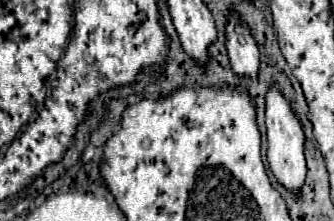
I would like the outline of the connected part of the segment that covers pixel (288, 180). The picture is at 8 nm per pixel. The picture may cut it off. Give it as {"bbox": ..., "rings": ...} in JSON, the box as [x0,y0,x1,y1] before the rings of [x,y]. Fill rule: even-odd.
{"bbox":[265,87,307,197],"rings":[[[271,87],[267,93],[267,113],[265,115],[267,115],[267,139],[269,139],[269,149],[267,149],[269,169],[277,177],[277,181],[297,197],[305,183],[305,171],[307,171],[305,155],[303,155],[303,143],[305,143],[303,127],[301,127],[299,119],[295,117],[295,113],[291,111],[289,101],[275,87]]]}

